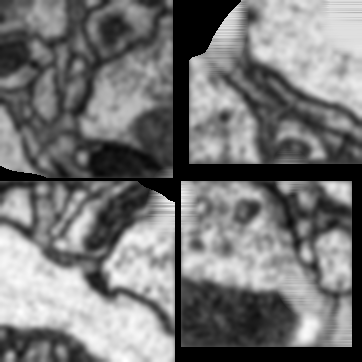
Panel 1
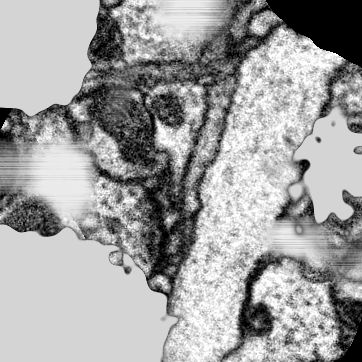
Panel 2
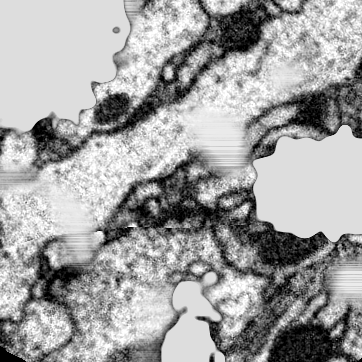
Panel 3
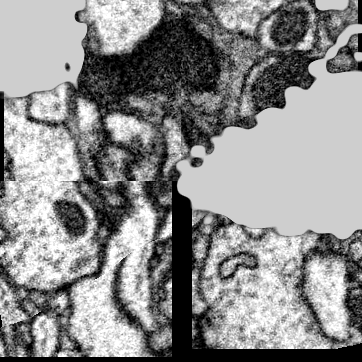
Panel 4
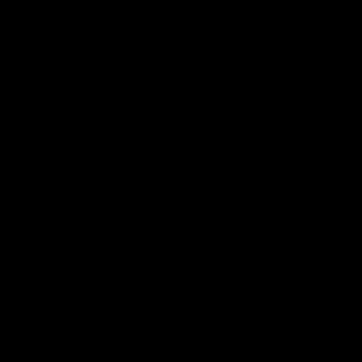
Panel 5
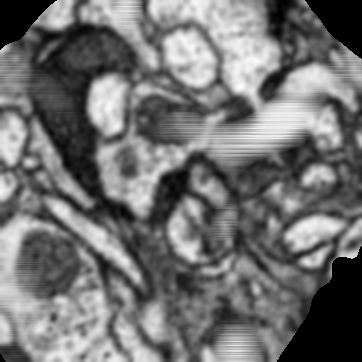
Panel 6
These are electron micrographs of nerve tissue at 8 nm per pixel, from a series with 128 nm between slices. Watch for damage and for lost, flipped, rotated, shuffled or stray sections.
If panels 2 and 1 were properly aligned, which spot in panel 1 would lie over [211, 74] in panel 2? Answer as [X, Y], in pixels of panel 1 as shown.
[268, 114]

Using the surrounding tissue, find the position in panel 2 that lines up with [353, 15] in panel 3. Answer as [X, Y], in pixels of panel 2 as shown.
[296, 43]

